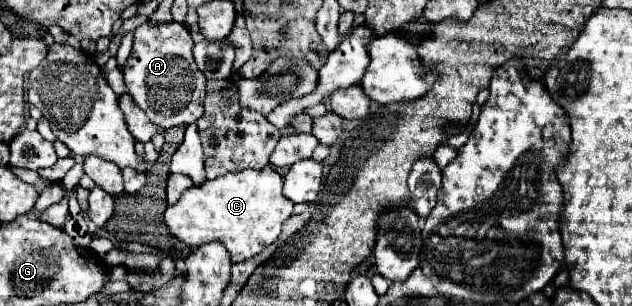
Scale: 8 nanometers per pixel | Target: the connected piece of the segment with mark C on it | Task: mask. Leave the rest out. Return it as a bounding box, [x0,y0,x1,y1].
[165,166,295,264]

